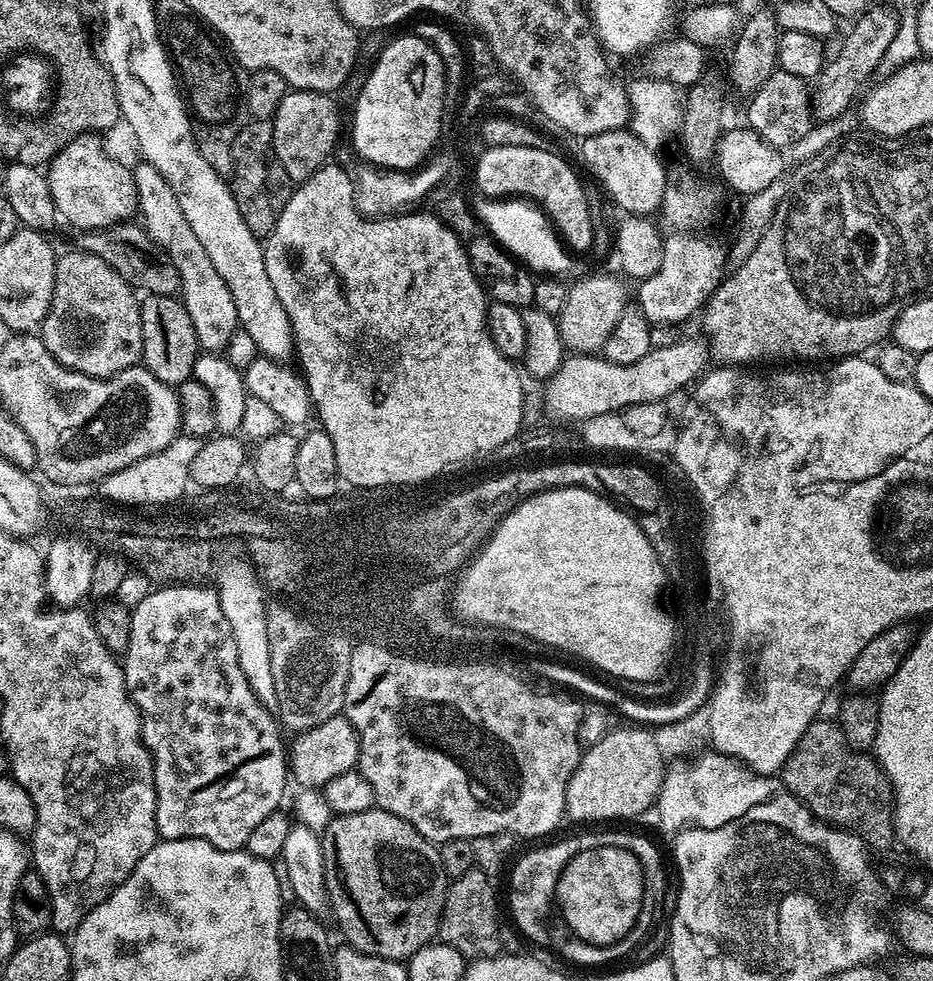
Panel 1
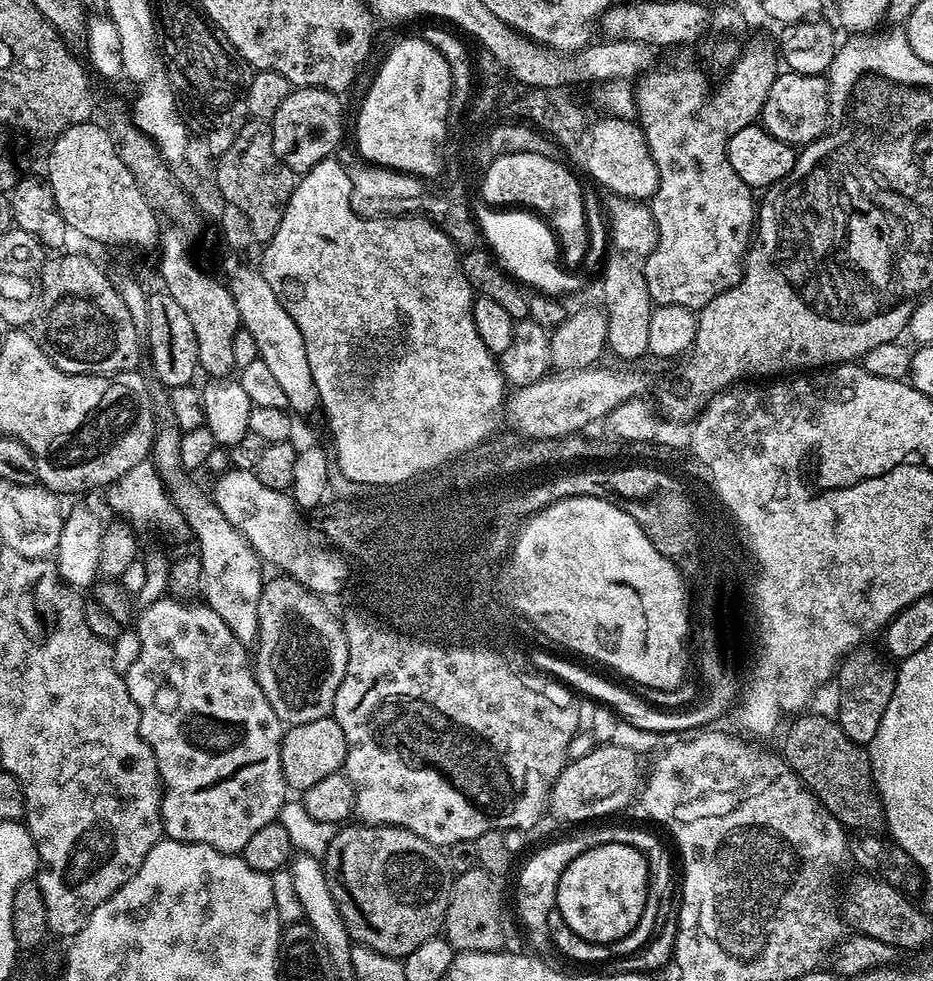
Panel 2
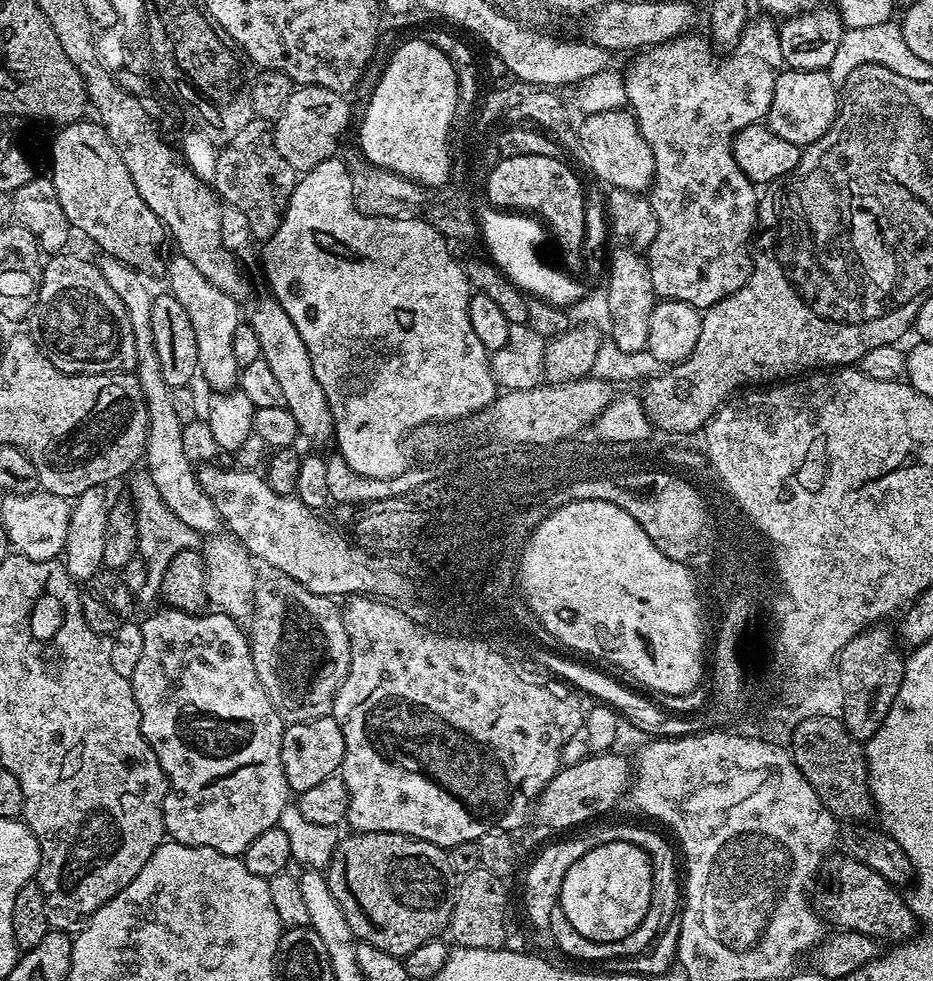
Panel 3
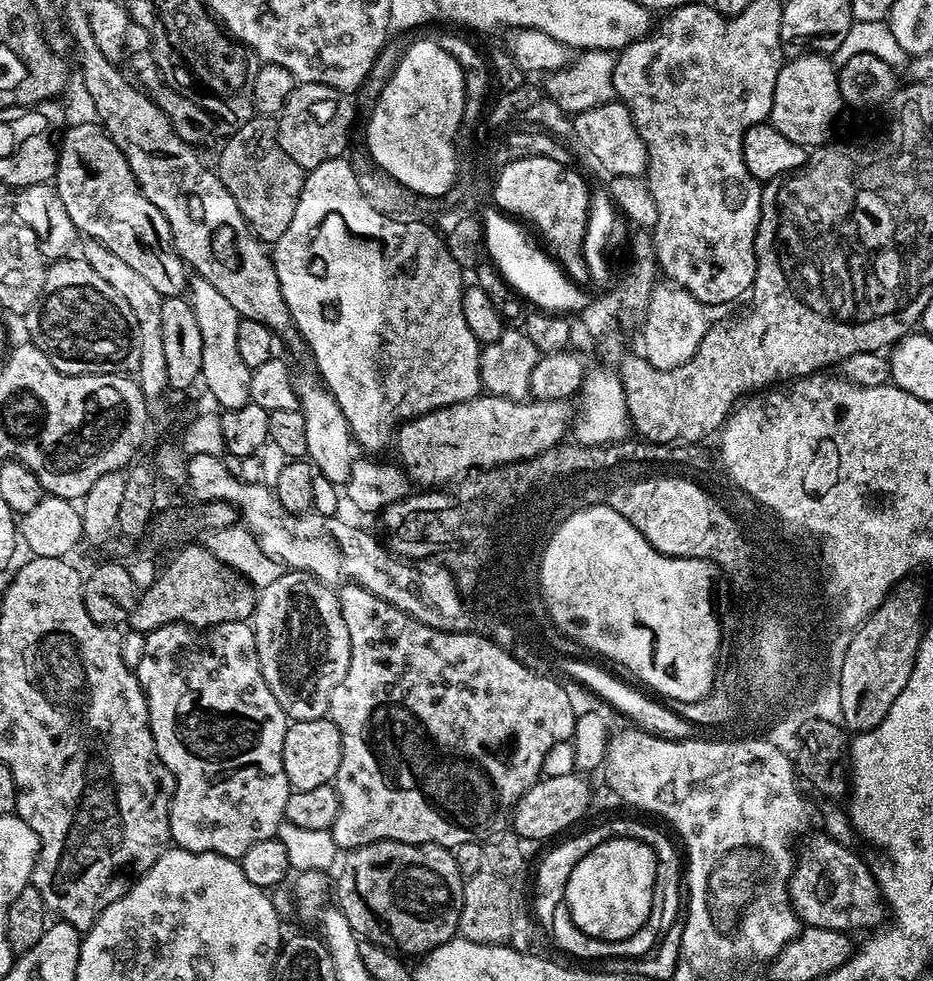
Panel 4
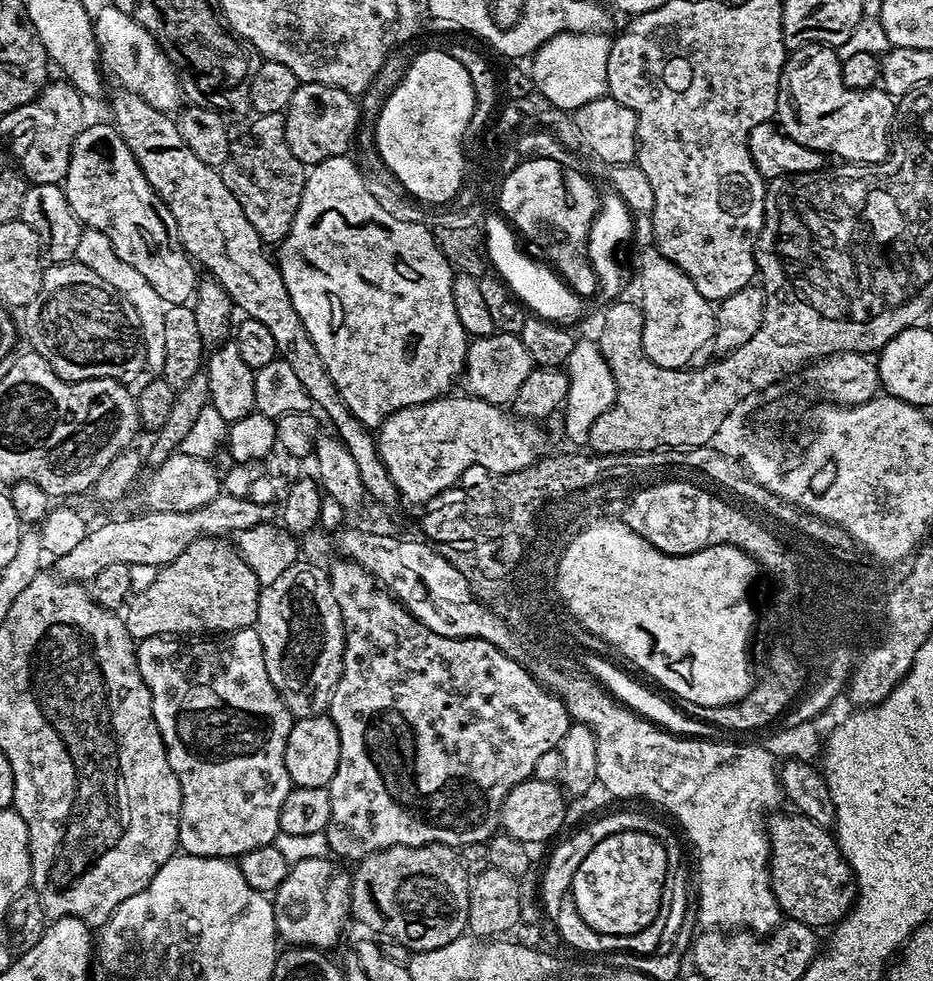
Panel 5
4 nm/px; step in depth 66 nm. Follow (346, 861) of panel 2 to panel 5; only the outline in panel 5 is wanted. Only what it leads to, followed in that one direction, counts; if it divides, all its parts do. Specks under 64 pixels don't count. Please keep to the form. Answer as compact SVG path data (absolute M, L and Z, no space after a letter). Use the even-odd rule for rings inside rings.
M423 844L422 846L394 846L365 856L351 873L350 912L356 915L377 937L389 936L396 944L408 948L409 953L438 950L446 942L465 935L470 910L472 886L467 870L462 866L459 851L451 844Z

